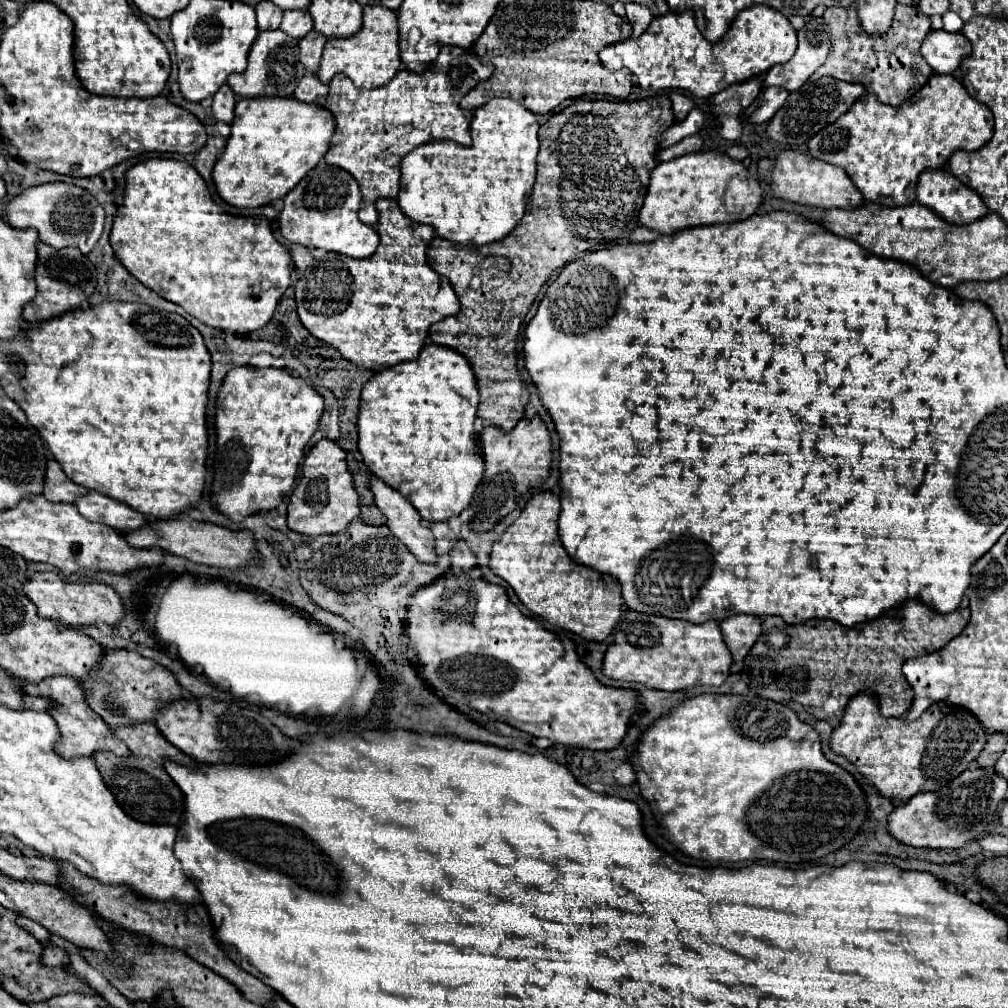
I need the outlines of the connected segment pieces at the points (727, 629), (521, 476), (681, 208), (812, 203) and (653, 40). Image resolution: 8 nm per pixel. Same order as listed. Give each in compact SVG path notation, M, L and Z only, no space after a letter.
M731 615L719 627L733 661L743 661L761 633L761 619L753 615Z
M533 417L521 419L509 433L503 433L495 427L485 427L479 439L485 473L471 501L471 507L477 507L477 513L473 515L469 527L475 533L485 533L515 509L515 497L525 495L527 489L539 487L549 477L551 437L545 423L539 417Z
M697 151L667 163L659 163L651 171L651 183L639 223L663 235L671 235L687 227L749 219L757 213L761 201L761 183L747 171L743 163L733 161L721 151Z
M791 149L783 151L777 157L775 167L771 171L769 187L773 189L773 195L777 199L793 201L793 203L799 203L799 205L809 205L809 207L855 209L855 207L863 205L863 195L851 183L849 175L841 167L823 163L823 161L811 157L811 155L805 155L805 153L799 153L799 151L791 151Z
M753 5L737 15L733 27L719 43L703 39L691 11L669 11L667 15L655 17L641 39L627 39L603 47L599 51L599 61L607 69L627 67L643 89L683 89L695 97L713 97L733 83L763 77L773 65L787 63L795 49L797 33L789 19L771 7Z

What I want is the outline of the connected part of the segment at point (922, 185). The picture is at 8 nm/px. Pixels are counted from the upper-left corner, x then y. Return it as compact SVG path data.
M931 169L919 175L917 201L955 225L969 225L989 213L983 199L959 183L947 169Z

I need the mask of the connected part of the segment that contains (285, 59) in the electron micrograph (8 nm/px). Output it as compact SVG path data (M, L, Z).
M281 29L277 31L263 31L255 39L249 51L249 65L245 73L229 75L227 83L239 97L291 97L299 79L305 75L303 65L299 63L299 45L297 39L291 39Z

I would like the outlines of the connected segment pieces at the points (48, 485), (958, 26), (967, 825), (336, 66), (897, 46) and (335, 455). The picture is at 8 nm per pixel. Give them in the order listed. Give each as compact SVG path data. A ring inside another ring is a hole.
M49 457L47 459L47 475L45 475L45 485L43 485L43 495L45 499L53 503L73 503L79 495L83 495L83 487L73 483L61 469L61 465Z
M947 11L945 15L943 15L943 29L945 31L949 31L949 33L959 33L961 29L963 29L963 21L961 21L961 17L957 15L957 13L953 13L953 11Z
M967 769L947 787L935 793L913 795L905 805L891 811L887 819L887 833L911 847L925 849L959 849L975 841L997 819L999 803L1005 799L1007 781L989 769Z
M375 5L375 7L365 7L363 27L359 33L345 37L345 39L327 39L317 77L321 83L327 85L335 73L343 73L355 83L355 87L375 89L375 87L387 85L401 67L403 63L399 59L397 15L391 9L383 9Z
M897 5L895 9L895 17L893 17L893 25L891 25L891 31L887 33L887 37L891 35L891 49L887 47L885 49L885 41L883 39L873 39L873 37L865 37L863 29L859 27L859 21L857 17L853 15L849 19L849 13L855 13L855 7L849 7L849 9L843 9L843 7L829 7L825 9L825 23L827 23L827 29L831 33L831 51L829 51L829 57L827 61L813 73L811 79L819 79L823 75L829 75L829 77L835 77L835 79L841 79L841 81L849 81L849 83L861 83L867 93L873 93L877 95L877 99L885 105L901 105L905 99L909 99L911 95L915 95L927 81L929 77L933 75L933 69L927 65L927 61L923 59L921 55L921 43L923 39L929 35L931 31L931 21L927 15L923 15L919 11L919 7L915 5Z
M321 439L305 457L301 481L287 507L287 527L301 535L331 535L343 531L359 515L359 495L347 471L345 451L329 439Z

